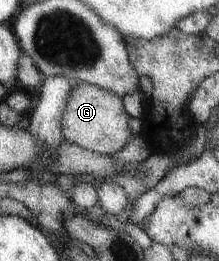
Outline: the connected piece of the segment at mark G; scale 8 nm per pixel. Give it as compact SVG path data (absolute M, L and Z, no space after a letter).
M84 82L77 83L66 97L64 113L60 119L63 141L100 155L111 156L130 140L128 117L126 100L118 97L116 93Z

